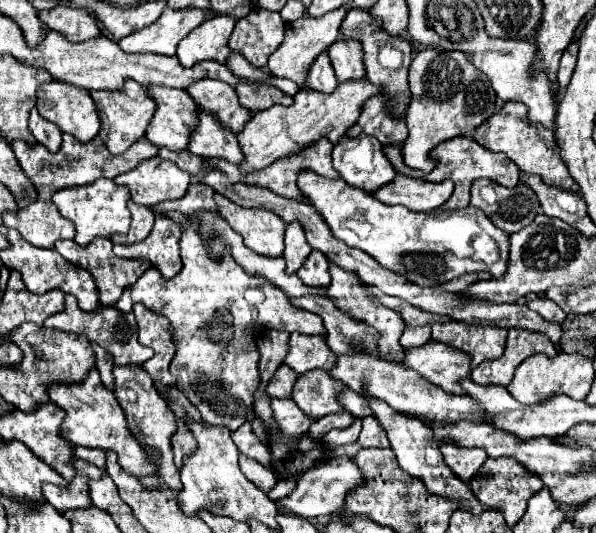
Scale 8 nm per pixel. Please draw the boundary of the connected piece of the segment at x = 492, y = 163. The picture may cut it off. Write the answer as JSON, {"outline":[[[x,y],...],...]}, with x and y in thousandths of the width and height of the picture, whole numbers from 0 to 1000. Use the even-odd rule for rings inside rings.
{"outline":[[[760,259],[750,263],[750,270],[737,270],[733,278],[727,278],[727,300],[733,300],[730,315],[720,326],[706,326],[706,334],[713,338],[727,338],[727,341],[740,341],[747,334],[757,334],[763,341],[763,356],[757,364],[757,371],[740,386],[750,394],[767,394],[767,390],[780,390],[787,383],[787,353],[790,341],[797,334],[820,334],[841,349],[861,353],[871,345],[871,326],[874,319],[867,315],[867,308],[861,308],[847,289],[831,289],[810,274],[804,274],[794,259]]]}

